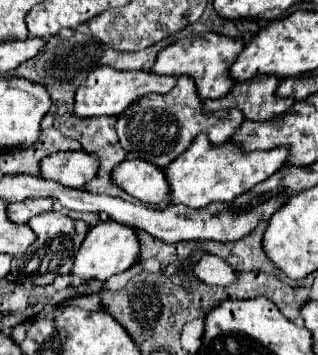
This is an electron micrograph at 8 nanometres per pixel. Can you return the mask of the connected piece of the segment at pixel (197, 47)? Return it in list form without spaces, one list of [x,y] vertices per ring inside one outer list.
[[[206,33],[206,35],[192,35],[186,39],[178,39],[176,43],[168,45],[166,49],[162,49],[150,69],[150,73],[156,75],[190,75],[194,79],[196,91],[200,95],[200,99],[218,99],[224,97],[234,81],[228,77],[228,69],[232,67],[232,61],[236,61],[238,53],[244,49],[244,43],[240,39],[230,39],[224,35],[216,35],[216,33]]]

